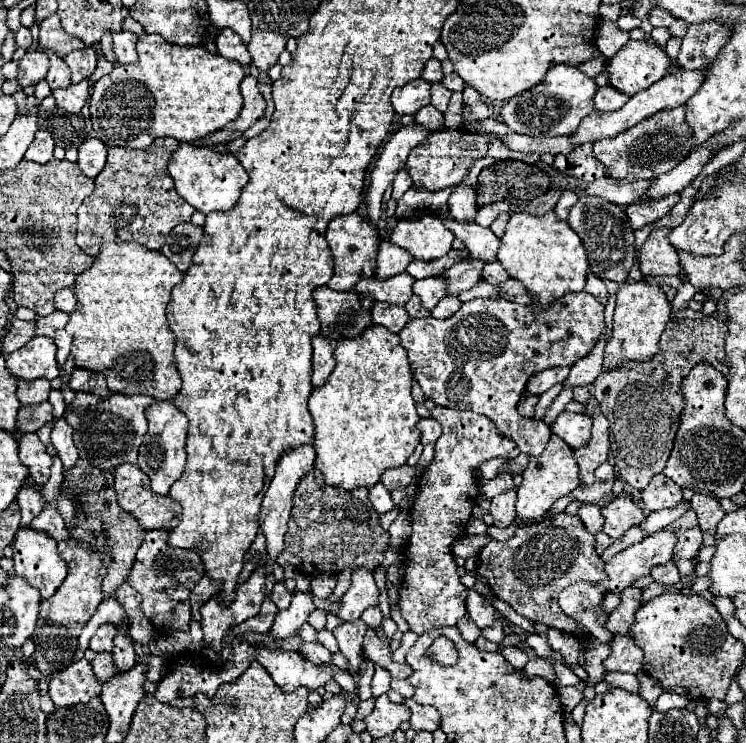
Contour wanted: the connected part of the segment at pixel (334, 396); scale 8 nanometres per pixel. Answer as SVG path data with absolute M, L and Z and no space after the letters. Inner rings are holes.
M371 325L369 331L365 331L359 339L339 341L335 347L335 359L337 365L325 385L313 389L309 397L309 411L315 421L315 469L323 473L325 485L343 487L345 491L363 485L371 489L375 483L379 483L383 471L405 465L421 439L421 433L415 427L419 415L411 397L411 367L407 353L399 343L399 335L377 325Z

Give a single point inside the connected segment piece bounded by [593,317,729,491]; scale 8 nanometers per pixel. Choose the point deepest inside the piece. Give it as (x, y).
(642, 401)

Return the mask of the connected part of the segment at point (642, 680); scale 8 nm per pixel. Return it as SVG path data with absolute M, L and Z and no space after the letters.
M639 671L636 674L640 684L640 695L643 697L651 707L655 705L656 700L660 696L658 690L663 690L661 684L653 677L649 677L644 671Z

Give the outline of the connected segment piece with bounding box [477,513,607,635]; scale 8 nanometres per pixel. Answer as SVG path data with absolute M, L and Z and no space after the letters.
M559 513L555 519L543 521L543 523L535 523L531 527L519 527L515 531L515 535L507 541L489 541L481 553L479 553L479 567L477 567L477 575L481 575L487 585L491 587L493 595L507 601L519 615L527 617L533 623L545 623L547 627L565 631L565 633L575 633L579 635L579 625L575 625L575 621L567 615L563 615L563 611L557 605L557 593L577 581L587 581L587 583L603 583L607 579L605 573L605 563L603 559L595 553L595 537L583 527L581 519L575 515L567 515L567 513Z

